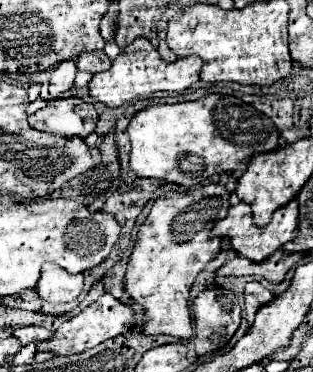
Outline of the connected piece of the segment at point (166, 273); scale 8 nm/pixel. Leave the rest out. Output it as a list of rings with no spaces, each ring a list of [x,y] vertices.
[[[206,185],[188,193],[168,191],[154,201],[144,225],[140,225],[124,275],[124,289],[144,311],[144,335],[164,333],[184,341],[194,335],[188,309],[190,287],[198,273],[220,253],[220,243],[214,243],[210,231],[226,215],[228,197],[230,193],[222,185]]]

